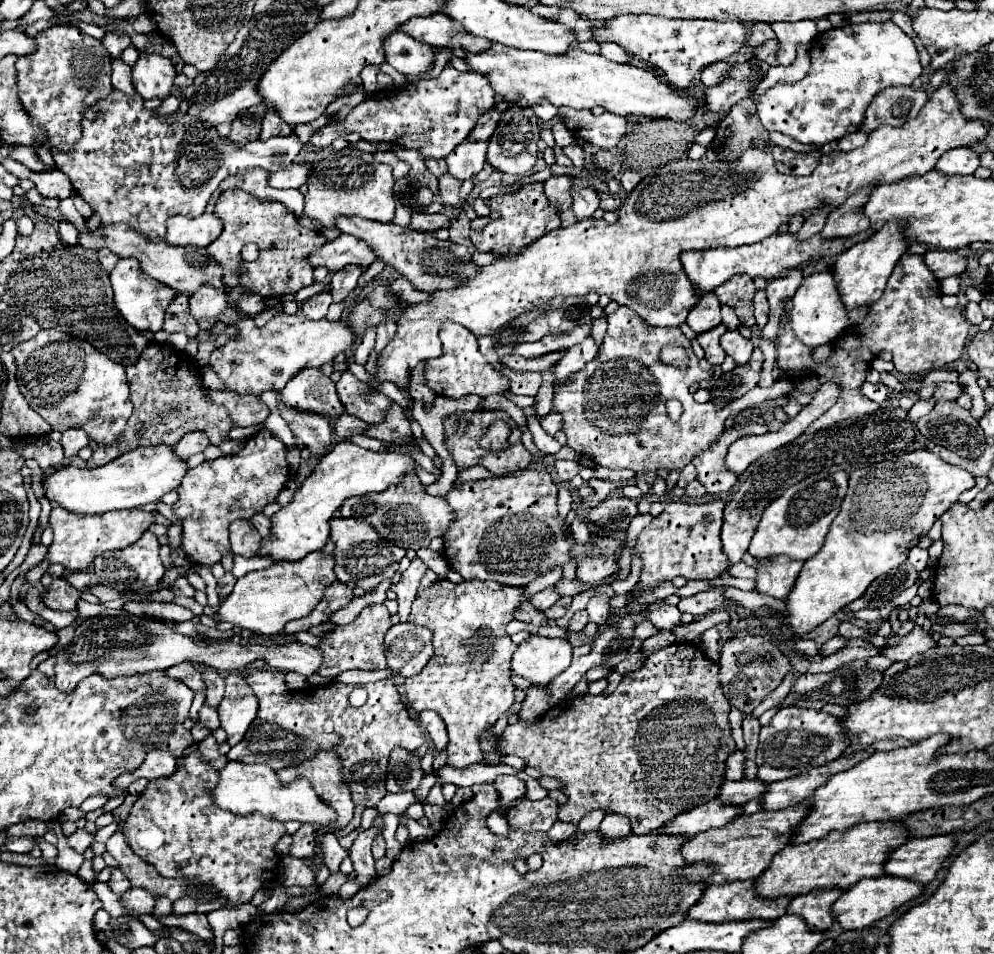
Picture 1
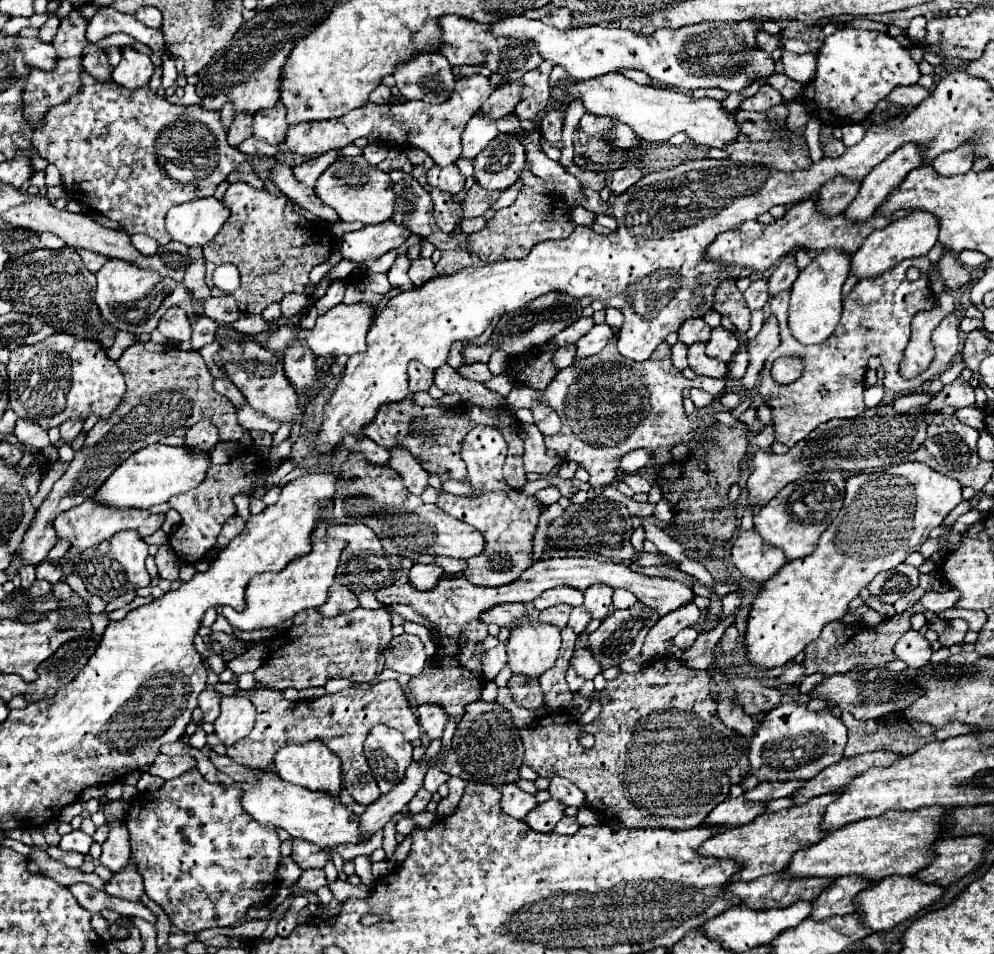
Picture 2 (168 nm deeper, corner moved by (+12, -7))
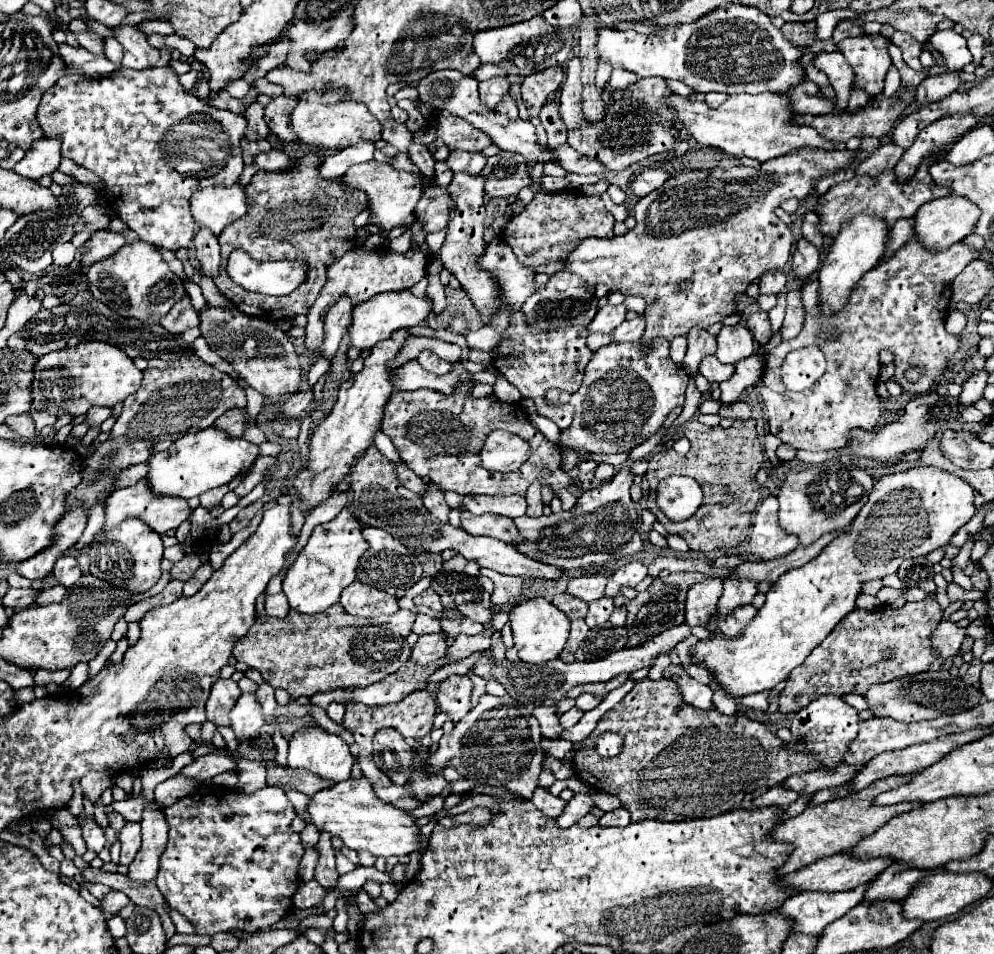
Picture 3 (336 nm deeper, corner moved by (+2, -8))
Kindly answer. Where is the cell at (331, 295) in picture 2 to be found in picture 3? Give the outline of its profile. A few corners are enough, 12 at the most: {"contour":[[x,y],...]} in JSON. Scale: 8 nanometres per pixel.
{"contour":[[340,298],[324,322],[320,356],[332,360],[352,324],[352,304]]}

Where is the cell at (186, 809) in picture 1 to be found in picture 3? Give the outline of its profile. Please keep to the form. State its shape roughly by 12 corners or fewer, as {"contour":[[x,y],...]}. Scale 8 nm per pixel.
{"contour":[[282,788],[164,808],[156,886],[200,936],[292,912]]}

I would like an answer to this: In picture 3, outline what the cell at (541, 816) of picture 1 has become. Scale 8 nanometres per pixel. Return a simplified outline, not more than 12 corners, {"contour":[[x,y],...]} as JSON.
{"contour":[[574,794],[556,818],[560,828],[570,828],[594,808],[588,794]]}

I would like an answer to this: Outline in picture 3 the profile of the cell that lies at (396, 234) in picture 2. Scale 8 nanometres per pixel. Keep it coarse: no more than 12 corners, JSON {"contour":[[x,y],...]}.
{"contour":[[434,180],[416,206],[426,234],[446,228],[456,208]]}

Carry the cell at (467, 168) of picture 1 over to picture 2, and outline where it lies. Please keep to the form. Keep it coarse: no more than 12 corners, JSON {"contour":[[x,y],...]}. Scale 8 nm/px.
{"contour":[[474,115],[462,133],[460,159],[472,161],[496,135],[494,121]]}

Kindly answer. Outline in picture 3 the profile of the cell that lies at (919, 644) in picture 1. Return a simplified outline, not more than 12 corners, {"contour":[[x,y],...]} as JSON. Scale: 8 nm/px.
{"contour":[[944,620],[932,636],[940,658],[958,654],[966,628]]}

